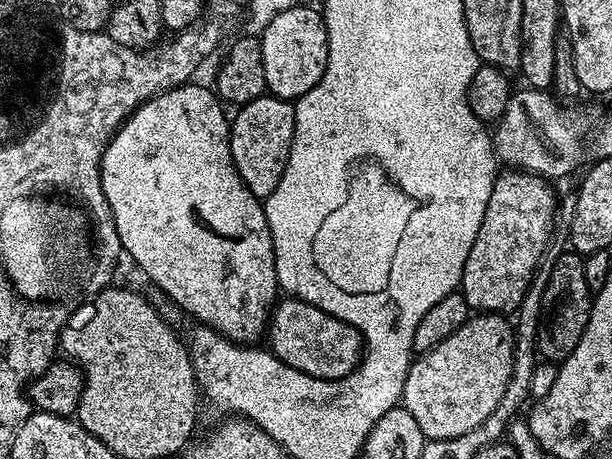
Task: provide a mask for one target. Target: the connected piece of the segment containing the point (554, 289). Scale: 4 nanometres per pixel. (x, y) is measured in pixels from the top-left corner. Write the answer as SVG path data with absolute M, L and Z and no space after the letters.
M560 252L555 255L556 263L552 266L552 271L548 274L548 279L544 282L544 291L540 294L540 327L534 333L536 348L539 357L549 362L561 363L567 358L570 352L582 340L582 332L586 332L588 317L592 311L592 300L594 292L586 284L586 272L584 271L584 258L575 252Z

